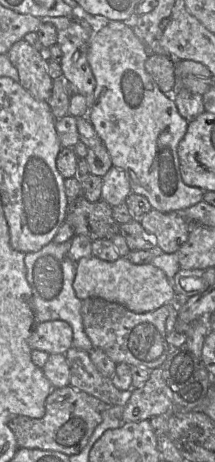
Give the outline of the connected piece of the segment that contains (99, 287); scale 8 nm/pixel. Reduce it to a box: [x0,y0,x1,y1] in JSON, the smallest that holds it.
[73,255,175,313]

